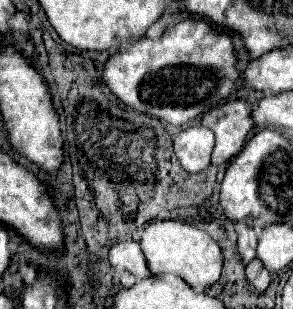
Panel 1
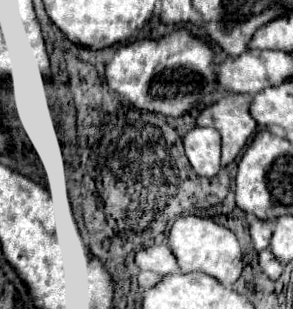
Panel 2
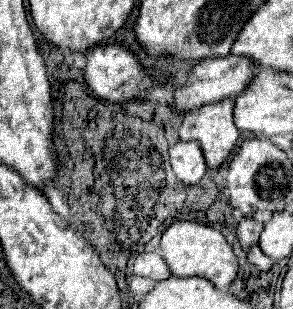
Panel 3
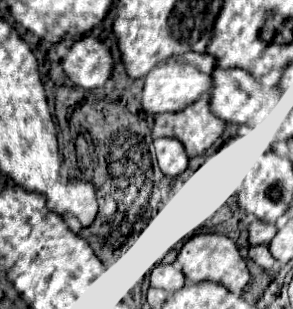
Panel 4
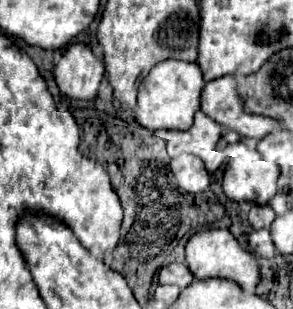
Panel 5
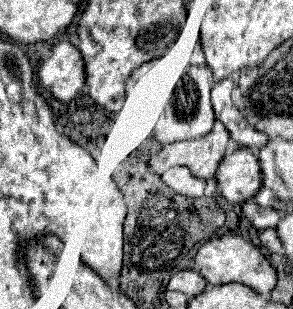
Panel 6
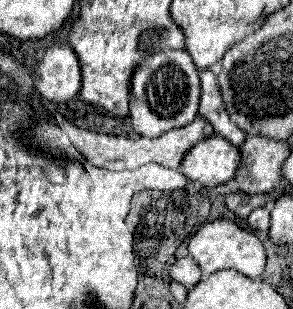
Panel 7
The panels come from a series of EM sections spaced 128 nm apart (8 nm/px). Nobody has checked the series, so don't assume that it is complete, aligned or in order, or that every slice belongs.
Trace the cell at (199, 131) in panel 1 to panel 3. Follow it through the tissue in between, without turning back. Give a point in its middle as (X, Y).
(189, 166)

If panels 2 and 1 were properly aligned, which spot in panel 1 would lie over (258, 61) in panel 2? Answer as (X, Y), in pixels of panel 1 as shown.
(254, 62)

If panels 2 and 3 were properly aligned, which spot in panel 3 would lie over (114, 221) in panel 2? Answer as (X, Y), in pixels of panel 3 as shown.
(104, 223)

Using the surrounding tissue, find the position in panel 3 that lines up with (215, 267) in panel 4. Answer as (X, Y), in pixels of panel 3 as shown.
(208, 261)

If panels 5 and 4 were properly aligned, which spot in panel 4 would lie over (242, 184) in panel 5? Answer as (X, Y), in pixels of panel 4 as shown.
(247, 194)

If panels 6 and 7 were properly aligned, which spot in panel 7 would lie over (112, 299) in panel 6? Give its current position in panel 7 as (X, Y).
(110, 304)

